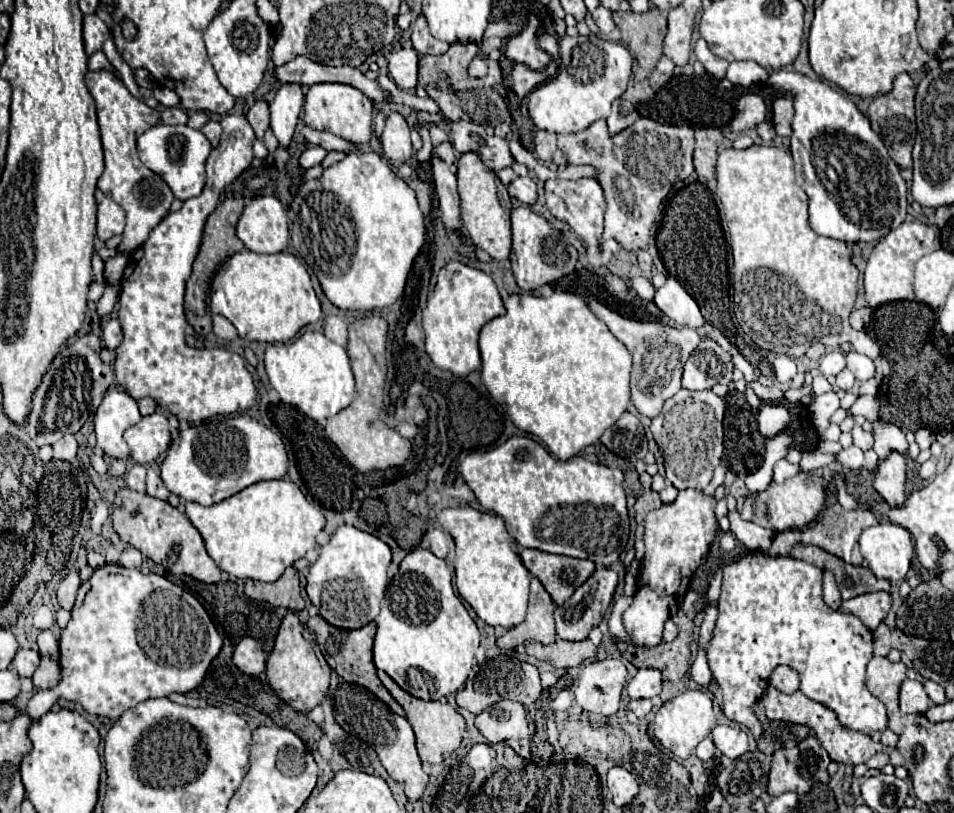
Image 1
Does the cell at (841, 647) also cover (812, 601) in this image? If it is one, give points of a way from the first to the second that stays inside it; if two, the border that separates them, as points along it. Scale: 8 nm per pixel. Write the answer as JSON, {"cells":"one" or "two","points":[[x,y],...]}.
{"cells":"one","points":[[839,638],[813,629]]}

